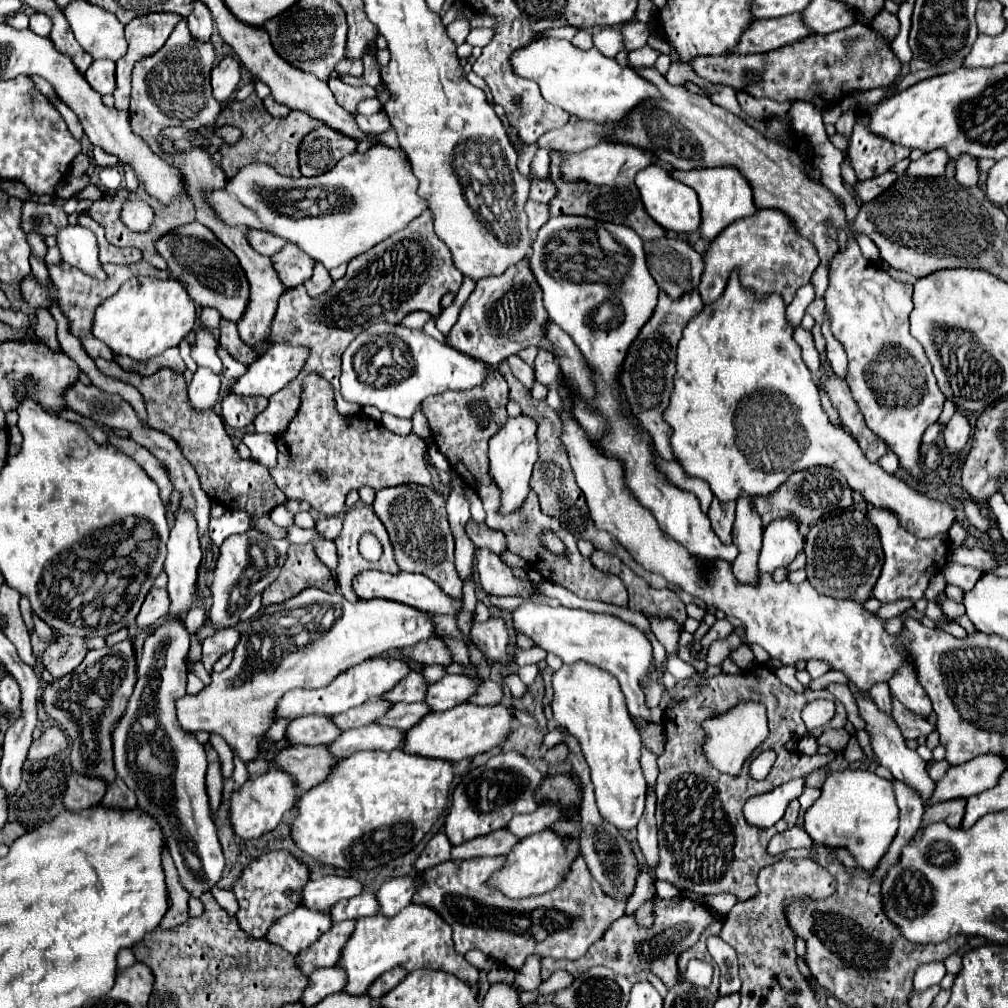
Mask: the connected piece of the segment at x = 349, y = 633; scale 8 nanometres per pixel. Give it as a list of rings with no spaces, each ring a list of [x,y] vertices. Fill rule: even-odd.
[[[306,588],[304,592],[296,594],[290,600],[284,600],[280,604],[264,606],[260,612],[256,612],[250,620],[242,622],[238,626],[240,630],[240,642],[234,650],[232,664],[220,672],[212,674],[212,682],[202,688],[198,694],[186,694],[184,698],[176,700],[176,716],[180,726],[188,730],[206,730],[210,734],[220,734],[224,740],[236,748],[238,756],[244,762],[254,760],[258,742],[262,734],[268,730],[268,726],[274,722],[274,710],[276,700],[280,700],[288,690],[292,688],[322,688],[330,684],[340,672],[368,660],[376,658],[388,650],[402,650],[408,646],[414,646],[418,642],[424,642],[428,638],[434,638],[434,622],[428,612],[422,612],[414,606],[394,602],[394,600],[382,600],[382,598],[370,598],[370,600],[356,600],[350,602],[342,594],[324,592],[318,588]],[[306,630],[310,634],[310,640],[304,646],[298,646],[294,642],[294,636]]]

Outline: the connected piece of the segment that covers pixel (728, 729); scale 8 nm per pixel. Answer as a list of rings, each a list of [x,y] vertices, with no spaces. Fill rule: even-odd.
[[[738,702],[724,714],[712,716],[702,722],[702,730],[706,734],[706,742],[702,744],[704,758],[720,772],[734,776],[740,772],[742,764],[750,758],[750,754],[768,738],[768,718],[766,708],[760,702]]]

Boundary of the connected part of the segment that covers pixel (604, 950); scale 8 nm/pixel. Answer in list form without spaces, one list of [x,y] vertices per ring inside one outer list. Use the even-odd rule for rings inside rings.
[[[674,896],[668,900],[656,898],[656,912],[654,912],[652,928],[640,928],[636,924],[634,916],[622,916],[620,920],[616,920],[612,924],[612,928],[606,930],[606,936],[602,936],[602,940],[598,940],[598,944],[592,944],[590,952],[586,952],[582,958],[550,960],[550,964],[548,964],[548,958],[542,960],[542,980],[548,980],[554,970],[568,970],[570,974],[580,976],[582,972],[586,972],[592,966],[606,966],[622,976],[650,970],[666,984],[666,988],[672,988],[674,984],[680,982],[680,972],[676,966],[678,956],[684,950],[688,950],[690,946],[694,946],[698,942],[700,934],[716,920],[720,920],[718,914],[708,910],[706,904],[698,904],[696,900],[690,900],[688,896]]]

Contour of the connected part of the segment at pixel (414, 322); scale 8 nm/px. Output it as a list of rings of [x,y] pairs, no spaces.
[[[410,312],[408,316],[404,316],[401,323],[408,328],[422,328],[426,320],[432,320],[432,316],[426,312]]]

